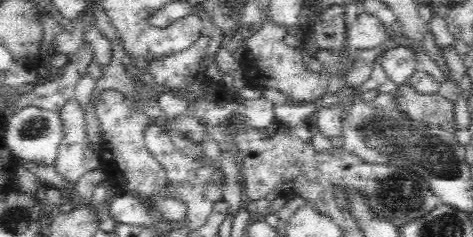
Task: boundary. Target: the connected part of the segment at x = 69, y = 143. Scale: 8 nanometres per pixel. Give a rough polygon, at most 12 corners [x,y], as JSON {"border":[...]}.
{"border":[[72,99],[60,109],[66,135],[54,166],[66,182],[98,169],[84,111]]}

